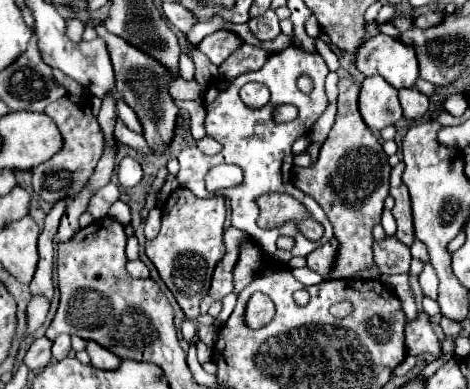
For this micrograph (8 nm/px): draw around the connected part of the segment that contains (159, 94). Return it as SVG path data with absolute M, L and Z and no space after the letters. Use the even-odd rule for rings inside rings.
M97 24L95 30L107 44L107 50L109 50L109 56L111 56L111 62L113 62L113 70L115 70L115 78L117 78L117 90L123 94L125 102L139 116L139 120L143 124L143 136L145 136L149 148L155 154L161 154L173 138L173 128L175 128L177 110L179 110L173 104L171 96L167 94L169 72L159 62L153 62L153 58L149 58L147 54L141 54L141 50L137 50L135 46L131 46L123 38L109 34L103 24Z

